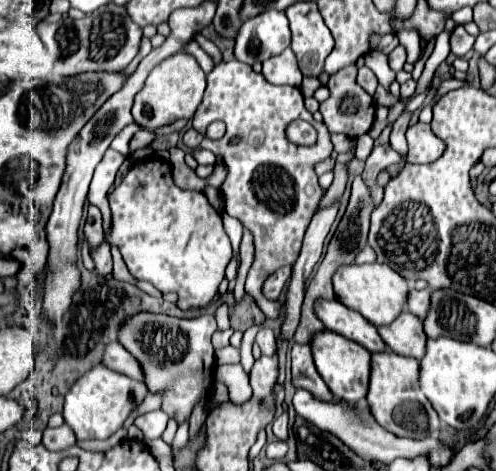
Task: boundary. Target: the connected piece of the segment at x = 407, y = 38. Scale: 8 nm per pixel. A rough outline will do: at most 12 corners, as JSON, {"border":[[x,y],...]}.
{"border":[[415,30],[397,33],[407,52],[407,63],[420,56],[420,37]]}

